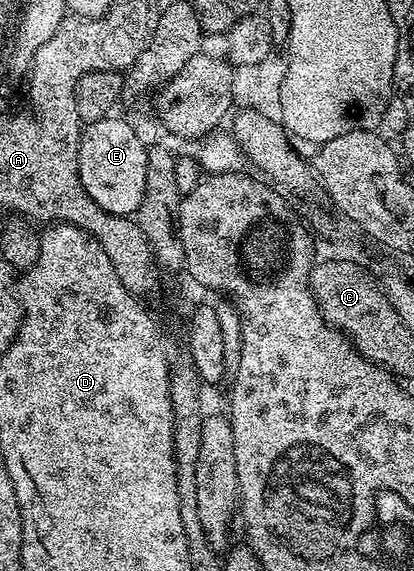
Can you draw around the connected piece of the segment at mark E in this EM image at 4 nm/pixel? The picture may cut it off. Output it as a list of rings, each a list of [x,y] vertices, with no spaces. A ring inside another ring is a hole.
[[[93,119],[81,130],[78,173],[86,193],[106,213],[135,216],[146,193],[148,147],[124,119]]]

